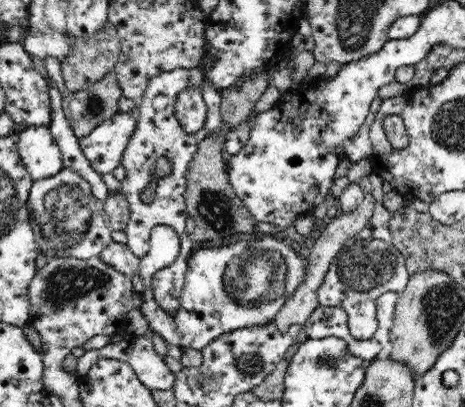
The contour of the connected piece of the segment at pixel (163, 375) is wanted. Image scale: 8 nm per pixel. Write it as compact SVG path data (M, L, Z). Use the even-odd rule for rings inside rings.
M138 336L127 341L111 341L99 349L89 349L78 358L75 378L87 376L91 366L101 358L121 359L131 365L139 380L150 390L169 391L173 388L176 375L165 365L163 356L155 350L148 336Z

